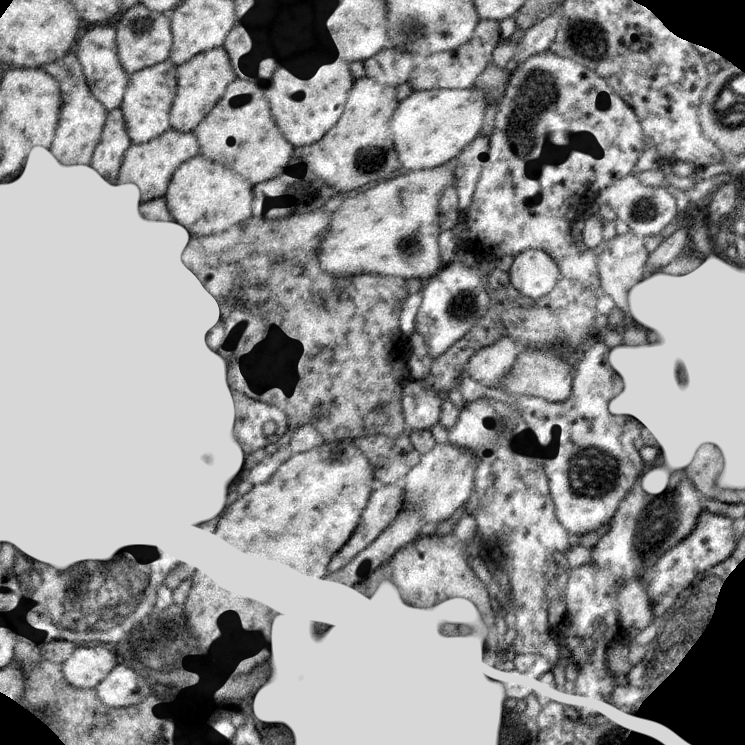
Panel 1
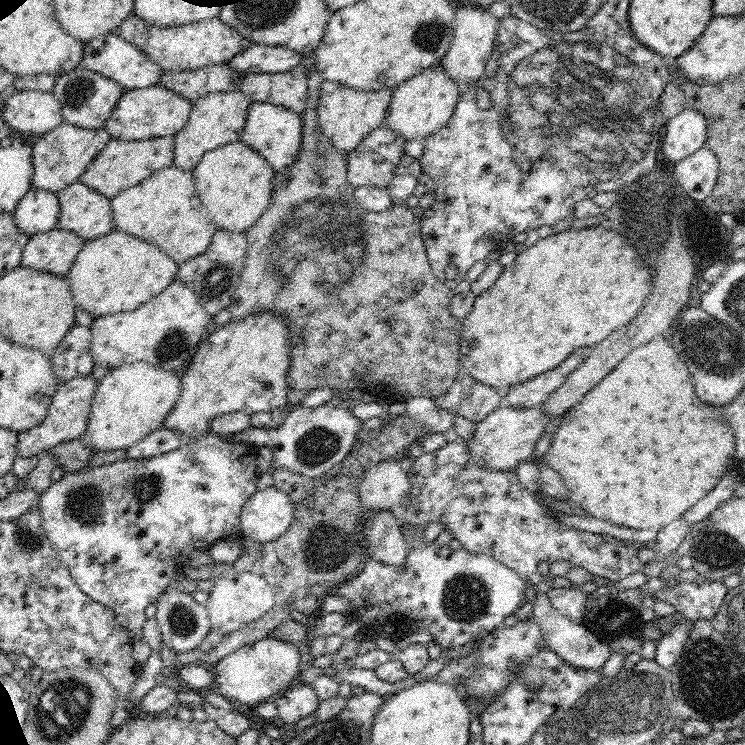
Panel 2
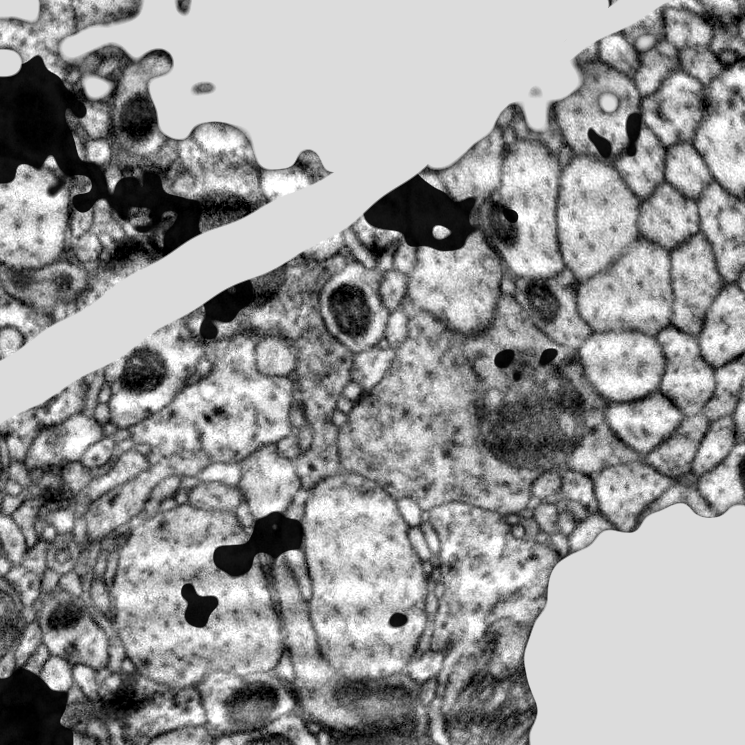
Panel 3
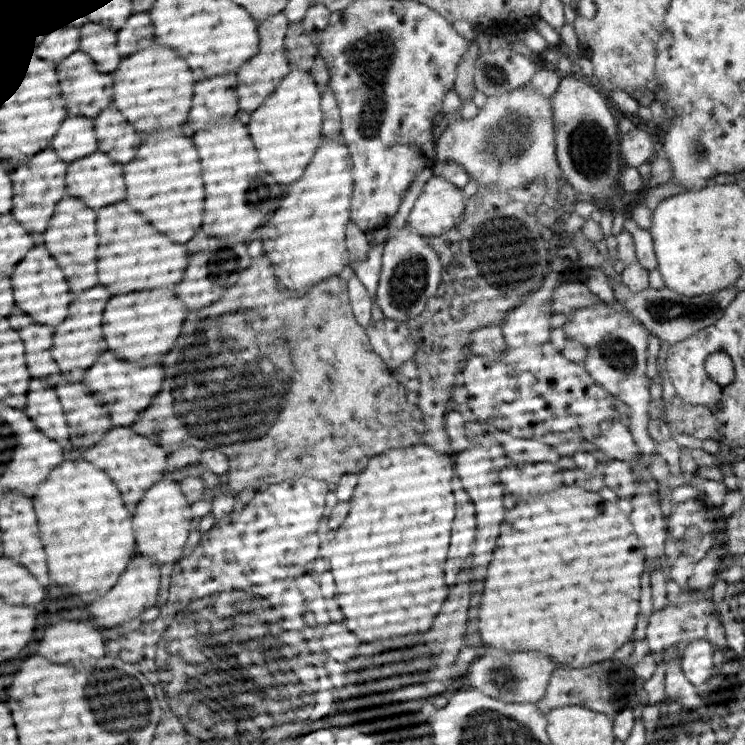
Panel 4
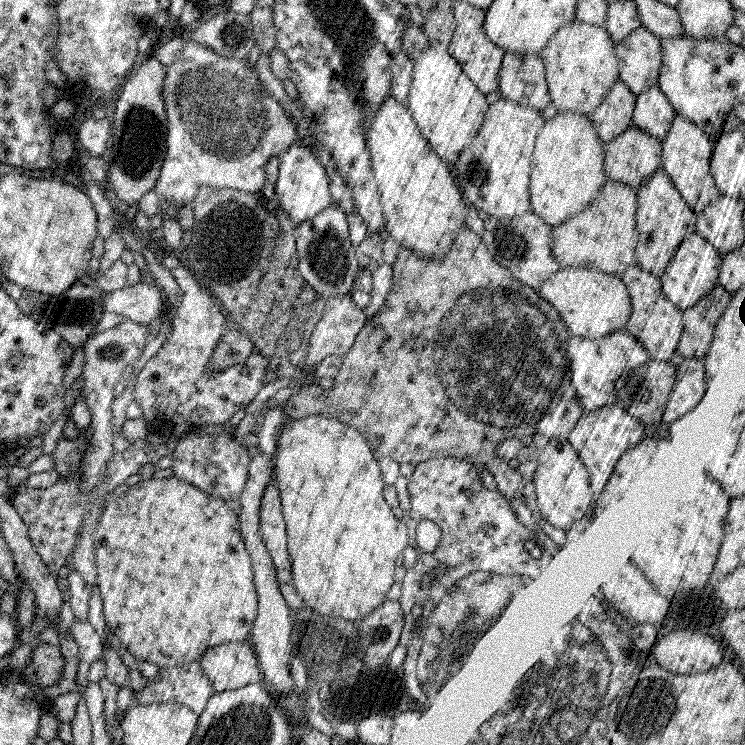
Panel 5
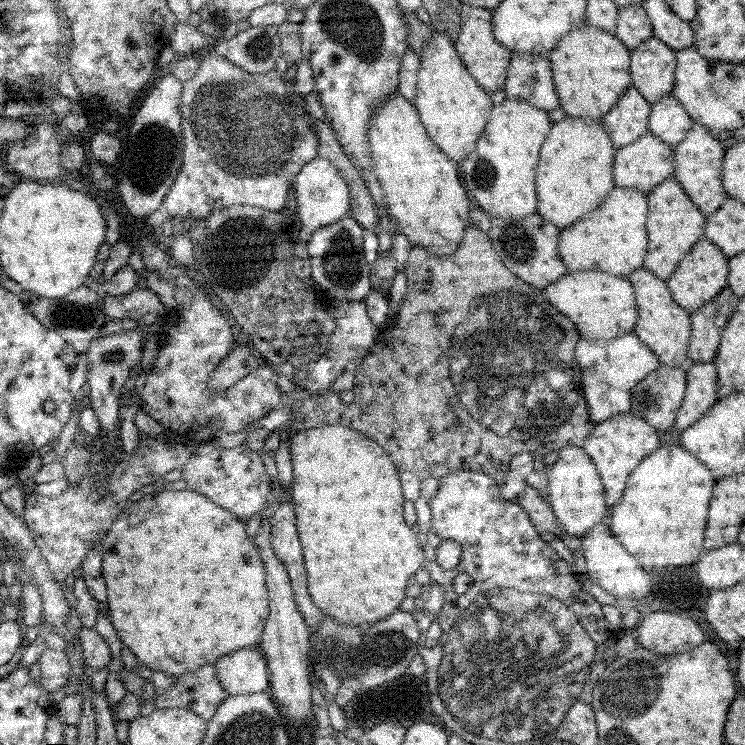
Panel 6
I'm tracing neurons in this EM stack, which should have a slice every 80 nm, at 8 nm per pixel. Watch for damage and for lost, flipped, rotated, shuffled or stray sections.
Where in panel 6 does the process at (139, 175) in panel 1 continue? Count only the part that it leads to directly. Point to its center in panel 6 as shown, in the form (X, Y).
(663, 326)

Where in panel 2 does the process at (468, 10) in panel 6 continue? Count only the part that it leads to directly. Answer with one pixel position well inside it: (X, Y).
(67, 417)

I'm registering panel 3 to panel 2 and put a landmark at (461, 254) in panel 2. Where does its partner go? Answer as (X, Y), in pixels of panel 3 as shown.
(451, 534)

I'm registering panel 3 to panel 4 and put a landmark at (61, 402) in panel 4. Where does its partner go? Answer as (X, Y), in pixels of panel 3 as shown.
(700, 430)

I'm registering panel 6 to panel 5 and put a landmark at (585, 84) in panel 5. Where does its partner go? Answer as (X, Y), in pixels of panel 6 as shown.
(597, 95)

